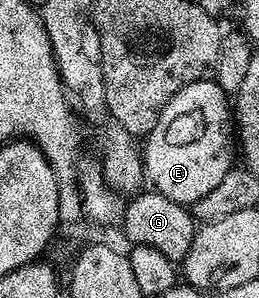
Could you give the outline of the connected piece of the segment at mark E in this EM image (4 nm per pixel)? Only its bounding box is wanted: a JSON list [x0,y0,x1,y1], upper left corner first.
[143,77,235,203]

